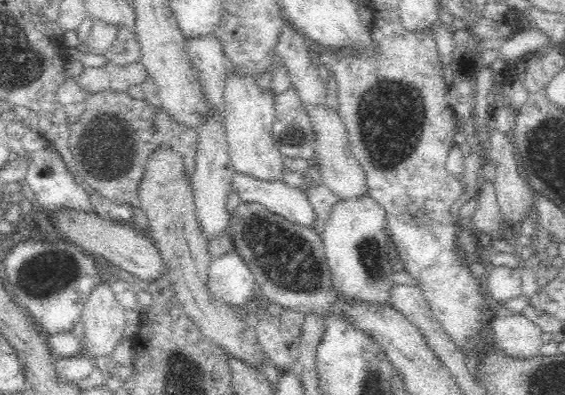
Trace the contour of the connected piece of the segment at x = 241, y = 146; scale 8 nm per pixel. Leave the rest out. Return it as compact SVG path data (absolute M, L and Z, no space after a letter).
M227 63L223 78L223 116L229 158L236 173L256 180L281 180L285 170L284 158L272 137L274 97L270 89L257 85L255 75L247 75L238 70L238 65Z

